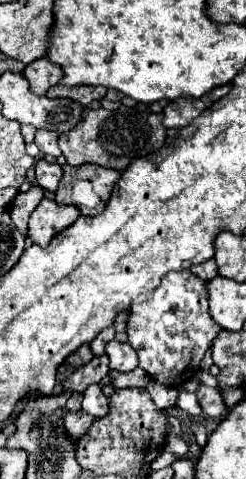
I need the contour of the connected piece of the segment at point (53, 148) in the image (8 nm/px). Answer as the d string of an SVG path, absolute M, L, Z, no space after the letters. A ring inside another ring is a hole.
M37 130L35 144L39 146L39 150L45 156L53 156L53 158L61 156L61 150L59 150L59 144L57 144L57 134L53 134L51 130Z

